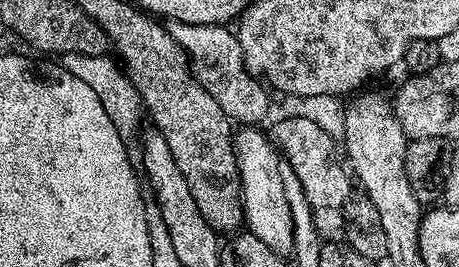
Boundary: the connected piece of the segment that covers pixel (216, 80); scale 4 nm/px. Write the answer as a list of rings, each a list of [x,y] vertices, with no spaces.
[[[175,21],[169,22],[167,28],[174,41],[178,41],[178,45],[182,45],[188,54],[192,76],[198,85],[202,85],[202,89],[206,89],[206,93],[210,93],[210,97],[214,97],[214,101],[218,101],[225,116],[240,125],[260,125],[268,115],[270,91],[244,67],[242,45],[237,32],[224,25],[190,25]]]

